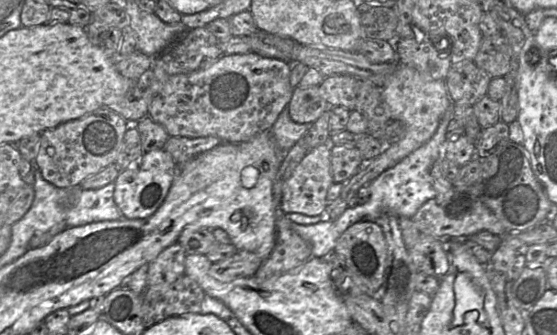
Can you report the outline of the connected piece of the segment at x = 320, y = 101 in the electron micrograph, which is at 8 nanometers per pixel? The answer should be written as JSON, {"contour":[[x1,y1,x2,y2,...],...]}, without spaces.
{"contour":[[319,86,295,87,287,105,290,118,296,123,312,124,326,110,329,104,321,96]]}

